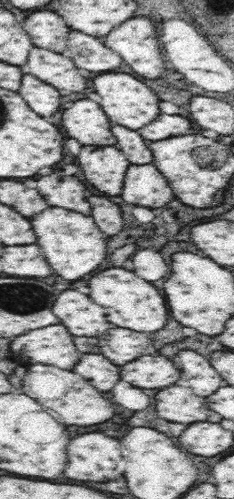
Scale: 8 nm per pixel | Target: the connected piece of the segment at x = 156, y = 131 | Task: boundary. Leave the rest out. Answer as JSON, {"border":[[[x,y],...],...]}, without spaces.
{"border":[[[159,114],[151,124],[139,130],[139,134],[147,142],[157,142],[165,138],[175,138],[175,136],[189,136],[193,130],[189,116],[177,116],[177,114]]]}

